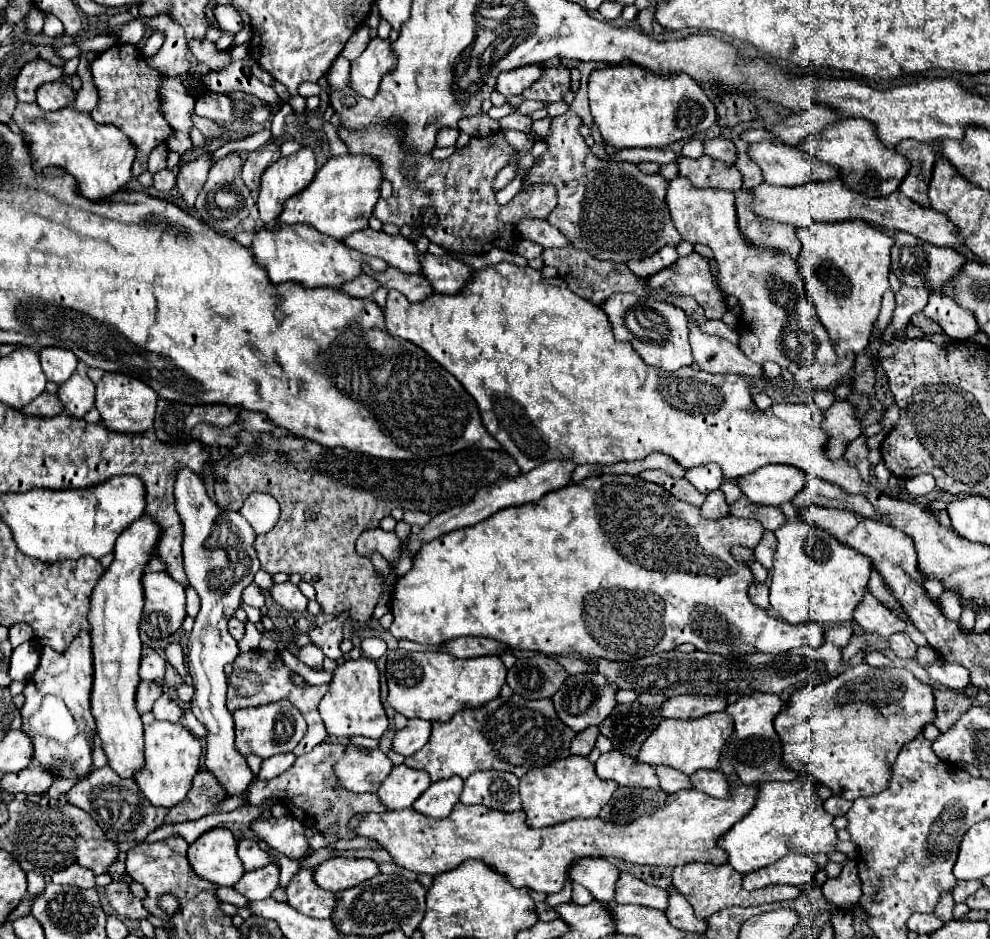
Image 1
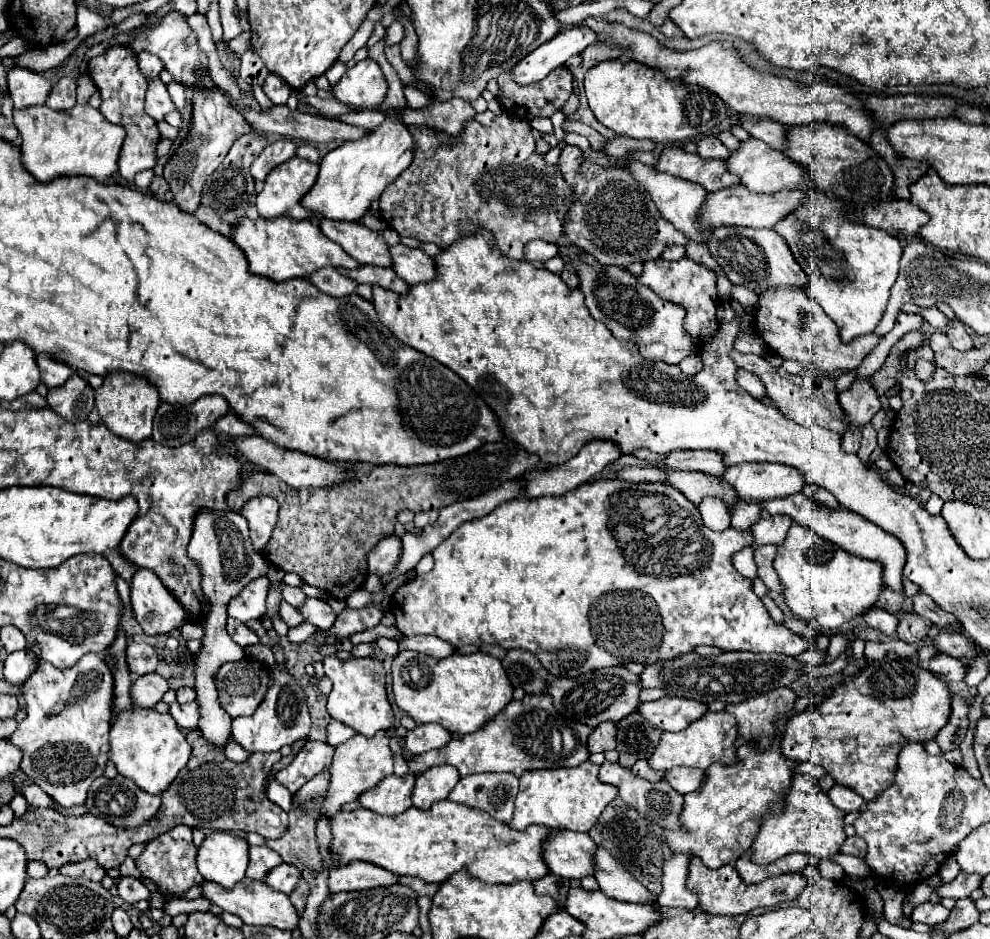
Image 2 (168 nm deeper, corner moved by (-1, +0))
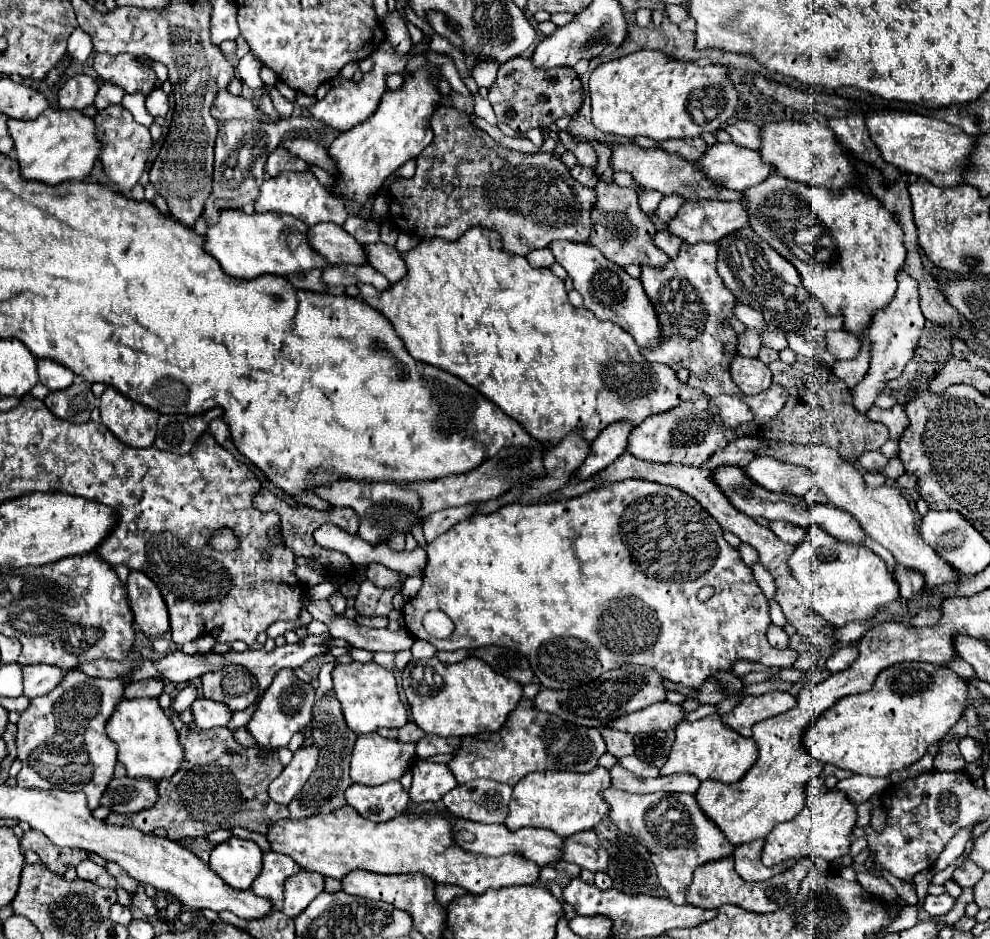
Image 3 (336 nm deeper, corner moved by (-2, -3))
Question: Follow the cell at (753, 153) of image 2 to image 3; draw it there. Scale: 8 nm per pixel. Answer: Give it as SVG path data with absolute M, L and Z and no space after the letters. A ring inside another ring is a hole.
M717 143L709 147L699 165L711 181L739 193L775 173L775 169L759 157L759 151L743 149L735 143Z

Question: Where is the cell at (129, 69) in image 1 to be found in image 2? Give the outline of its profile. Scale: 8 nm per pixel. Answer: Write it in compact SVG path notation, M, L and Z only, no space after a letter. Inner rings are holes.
M110 46L104 54L92 58L88 62L88 72L102 94L100 112L104 114L106 120L110 120L112 124L120 124L126 130L126 138L124 138L120 158L118 158L118 172L124 180L132 182L136 172L154 168L156 144L160 140L156 122L144 112L144 92L148 86L146 78L138 76L142 74L138 70L138 58L132 50L126 50L124 46Z

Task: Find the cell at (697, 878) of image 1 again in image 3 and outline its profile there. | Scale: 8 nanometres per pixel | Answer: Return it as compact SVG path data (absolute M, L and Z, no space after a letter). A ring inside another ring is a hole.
M733 857L709 861L709 863L703 863L699 869L695 869L693 881L687 889L687 903L697 905L701 909L717 909L719 905L729 903L729 905L743 907L745 911L773 913L773 911L779 911L779 909L791 905L791 901L795 901L795 893L799 891L799 885L805 879L809 867L811 867L811 859L803 859L803 861L797 861L797 865L793 865L791 869L787 869L767 881L747 883L737 875L737 871L733 867Z

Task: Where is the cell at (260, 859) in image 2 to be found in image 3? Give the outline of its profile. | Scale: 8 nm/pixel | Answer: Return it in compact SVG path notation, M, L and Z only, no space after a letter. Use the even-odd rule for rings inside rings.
M267 851L263 853L263 869L259 877L255 877L251 889L259 893L259 897L271 899L275 909L281 909L283 905L283 883L287 877L299 873L299 865L281 853Z

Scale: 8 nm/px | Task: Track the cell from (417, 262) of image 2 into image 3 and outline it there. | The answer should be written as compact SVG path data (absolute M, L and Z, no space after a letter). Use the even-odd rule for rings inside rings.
M373 243L365 247L367 261L371 267L375 267L379 273L383 273L391 283L401 281L407 275L407 265L403 261L403 255L385 243Z

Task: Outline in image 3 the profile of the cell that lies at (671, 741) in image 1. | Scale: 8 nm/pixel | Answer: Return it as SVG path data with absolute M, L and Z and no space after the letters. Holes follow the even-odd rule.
M711 715L705 719L693 721L693 723L683 721L677 725L675 733L677 733L677 737L675 737L675 743L667 757L667 763L659 769L661 775L689 773L701 781L717 779L723 783L731 783L731 781L739 781L757 759L755 741L741 737L731 727L725 727L719 715Z

